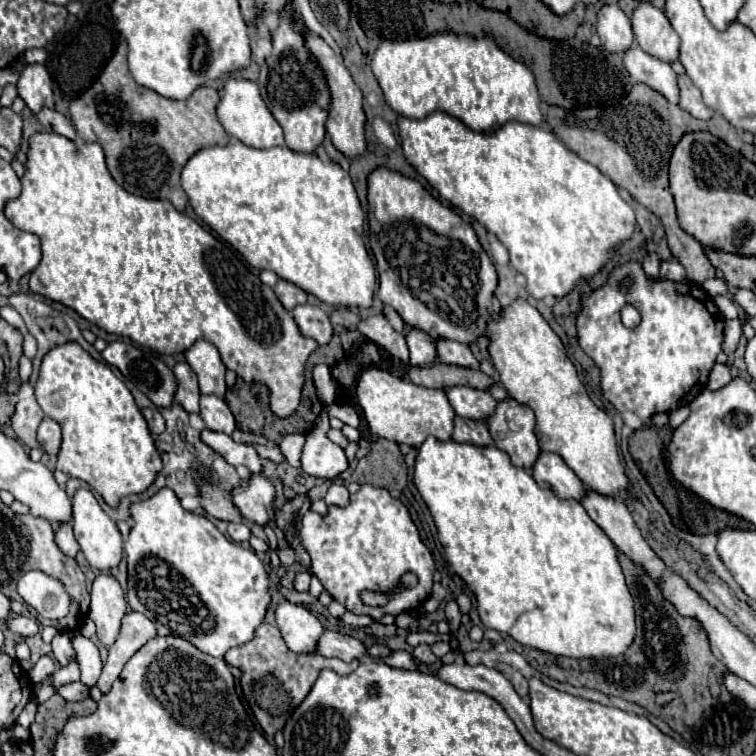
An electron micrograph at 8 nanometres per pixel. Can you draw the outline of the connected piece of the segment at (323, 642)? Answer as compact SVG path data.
M325 631L323 637L319 637L317 653L323 657L337 657L343 661L361 659L365 651L365 645L359 639L353 639L349 635L341 635L335 631Z

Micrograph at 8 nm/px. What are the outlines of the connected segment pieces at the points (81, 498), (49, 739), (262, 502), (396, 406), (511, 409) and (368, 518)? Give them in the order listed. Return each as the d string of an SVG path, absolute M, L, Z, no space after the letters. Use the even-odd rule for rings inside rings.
M77 489L73 495L73 533L91 567L95 567L99 571L109 571L119 565L119 561L123 557L121 533L119 533L115 521L111 521L109 515L99 507L97 499L93 497L93 493L89 489Z
M57 693L39 705L37 717L31 723L31 743L41 743L43 749L53 743L57 733L63 729L69 715L89 715L95 711L93 699L83 701L65 701Z
M253 473L247 483L231 489L231 499L247 521L265 525L273 515L275 487L263 475Z
M369 367L359 375L357 401L363 409L363 415L371 433L377 437L383 437L395 443L405 443L411 447L421 445L429 435L441 441L451 439L455 411L445 391L441 389L427 389L411 381L403 381L401 377L395 377L389 371Z
M515 399L499 401L495 413L485 419L493 445L505 451L515 467L533 467L539 451L535 435L535 415L531 407Z
M361 485L361 489L349 497L349 503L345 507L331 505L331 507L327 507L325 515L315 513L315 511L307 511L301 517L299 539L301 539L301 545L305 547L305 551L311 555L311 573L323 583L325 591L329 591L329 595L335 601L339 601L347 611L351 611L355 615L369 615L373 619L379 619L385 613L389 613L389 615L411 613L411 611L417 611L423 605L423 601L431 595L433 571L435 571L433 557L431 557L429 549L421 543L417 527L411 521L407 507L401 501L393 499L389 495L389 491L385 491L381 487ZM407 571L413 571L419 577L419 583L413 589L405 589L405 591L395 593L387 605L367 607L359 599L359 593L363 589L371 589L371 591L389 591L389 589L393 589L395 583L399 581L399 577Z

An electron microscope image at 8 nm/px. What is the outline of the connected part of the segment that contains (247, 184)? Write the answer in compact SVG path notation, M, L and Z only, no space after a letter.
M241 141L199 149L181 171L181 187L195 215L229 241L255 269L275 271L329 305L371 307L375 269L363 243L363 209L349 173L339 163L323 163L315 153L295 153L289 147L255 149Z

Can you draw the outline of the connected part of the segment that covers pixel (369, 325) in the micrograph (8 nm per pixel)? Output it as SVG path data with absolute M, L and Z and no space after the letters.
M373 315L367 317L365 321L361 321L357 325L357 331L361 335L365 335L367 339L371 339L373 343L381 345L383 349L387 349L393 357L399 357L403 363L409 363L409 349L405 343L405 337L401 333L397 333L383 315Z

